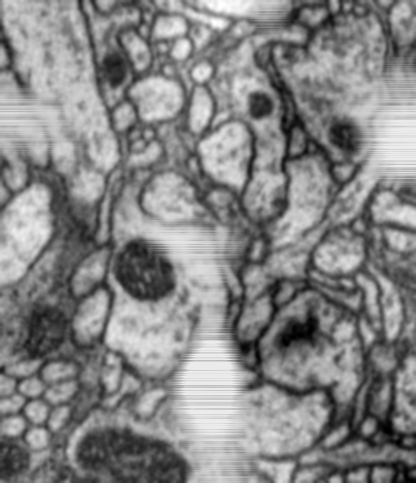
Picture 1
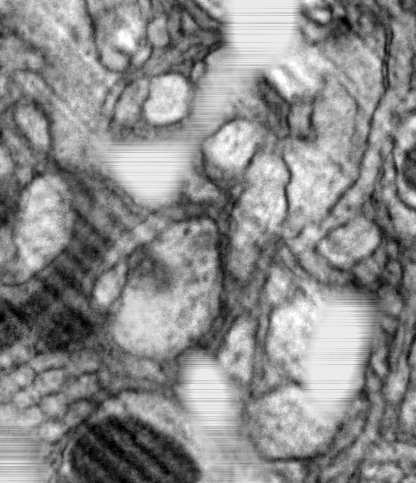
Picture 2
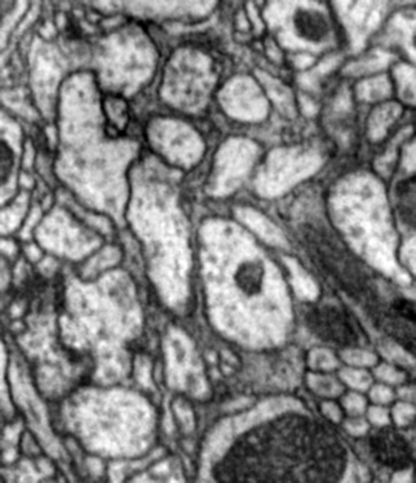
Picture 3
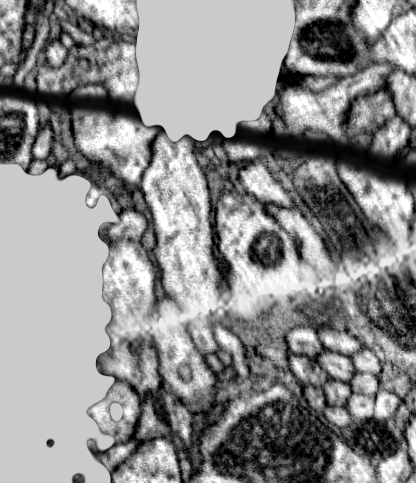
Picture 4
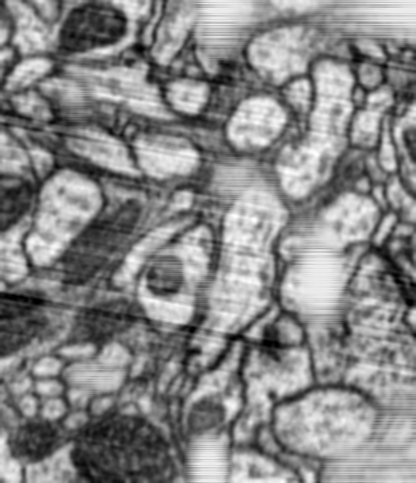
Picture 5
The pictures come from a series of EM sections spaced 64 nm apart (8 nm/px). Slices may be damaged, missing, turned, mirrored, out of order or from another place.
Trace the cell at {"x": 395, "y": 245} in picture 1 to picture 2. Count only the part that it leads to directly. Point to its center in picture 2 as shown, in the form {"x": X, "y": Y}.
{"x": 411, "y": 227}

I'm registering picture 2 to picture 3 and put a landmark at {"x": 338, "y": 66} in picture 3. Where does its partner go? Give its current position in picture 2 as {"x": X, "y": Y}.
{"x": 77, "y": 66}

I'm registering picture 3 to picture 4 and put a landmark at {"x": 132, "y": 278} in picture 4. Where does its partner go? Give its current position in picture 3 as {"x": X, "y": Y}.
{"x": 118, "y": 296}

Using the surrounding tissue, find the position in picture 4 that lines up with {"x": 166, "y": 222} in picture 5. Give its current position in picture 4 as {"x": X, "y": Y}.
{"x": 265, "y": 194}

